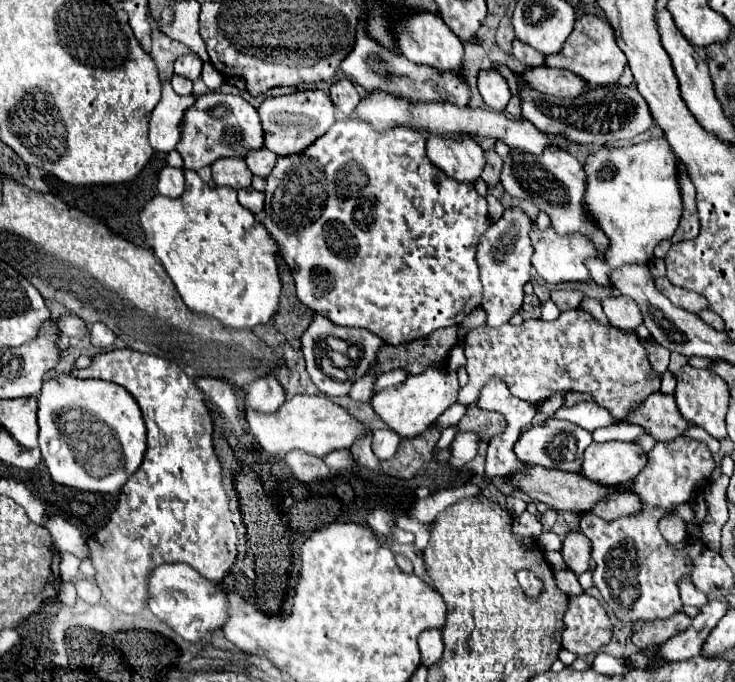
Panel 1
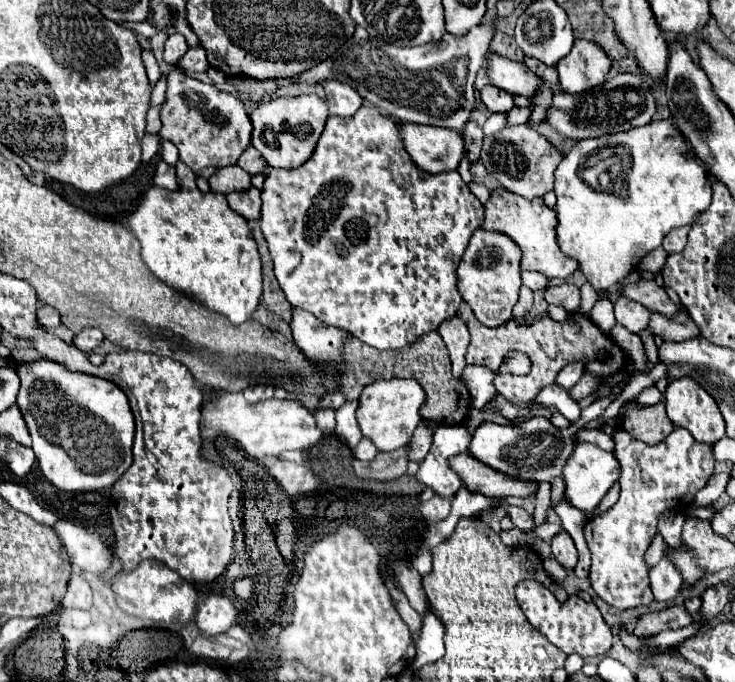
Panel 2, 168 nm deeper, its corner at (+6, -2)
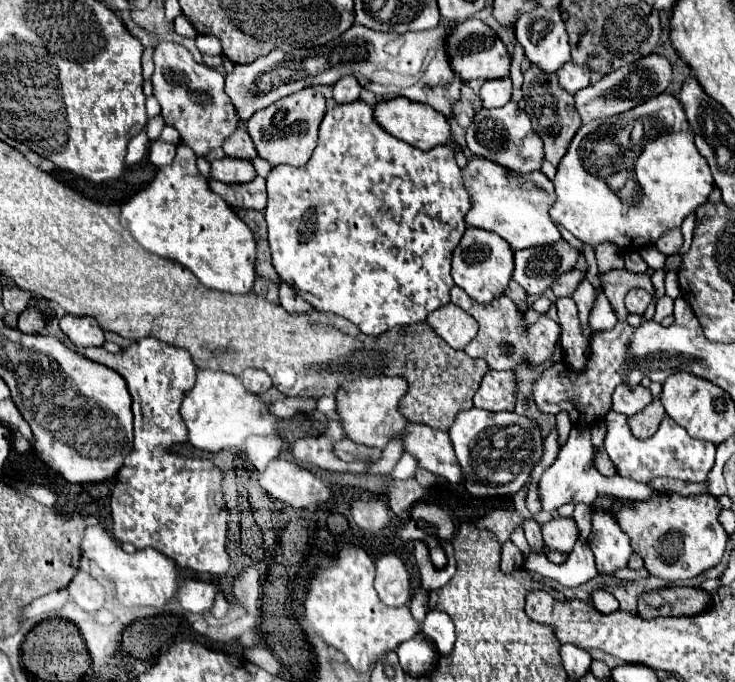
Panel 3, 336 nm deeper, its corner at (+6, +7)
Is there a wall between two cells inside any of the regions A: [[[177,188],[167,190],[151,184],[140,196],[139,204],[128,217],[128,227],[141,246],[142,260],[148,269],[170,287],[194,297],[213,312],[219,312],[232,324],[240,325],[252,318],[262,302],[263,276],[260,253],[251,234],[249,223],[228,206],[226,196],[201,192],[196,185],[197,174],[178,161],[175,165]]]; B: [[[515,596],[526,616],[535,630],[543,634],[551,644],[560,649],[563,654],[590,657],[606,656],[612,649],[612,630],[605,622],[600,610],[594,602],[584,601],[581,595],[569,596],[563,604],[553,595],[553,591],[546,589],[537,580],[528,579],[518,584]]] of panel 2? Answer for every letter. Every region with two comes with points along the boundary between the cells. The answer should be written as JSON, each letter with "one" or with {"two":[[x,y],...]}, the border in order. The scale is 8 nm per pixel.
{"A":"one","B":"one"}

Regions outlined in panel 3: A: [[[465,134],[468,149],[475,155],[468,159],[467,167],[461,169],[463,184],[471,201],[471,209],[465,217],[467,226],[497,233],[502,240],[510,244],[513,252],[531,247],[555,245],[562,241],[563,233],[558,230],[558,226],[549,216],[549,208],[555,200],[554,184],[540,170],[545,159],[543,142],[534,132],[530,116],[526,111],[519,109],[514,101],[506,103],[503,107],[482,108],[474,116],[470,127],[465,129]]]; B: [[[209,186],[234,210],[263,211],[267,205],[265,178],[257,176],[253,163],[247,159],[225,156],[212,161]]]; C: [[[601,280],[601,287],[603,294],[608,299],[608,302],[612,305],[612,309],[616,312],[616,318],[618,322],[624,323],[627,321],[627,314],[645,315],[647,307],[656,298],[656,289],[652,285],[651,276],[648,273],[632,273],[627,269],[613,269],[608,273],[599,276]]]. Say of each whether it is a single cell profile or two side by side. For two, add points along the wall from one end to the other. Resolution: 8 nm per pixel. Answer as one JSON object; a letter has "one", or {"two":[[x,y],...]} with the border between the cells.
{"A":{"two":[[475,156],[495,161],[514,173],[522,174],[534,170],[540,171]]},"B":{"two":[[256,175],[251,180],[239,183],[226,183],[209,178]]},"C":{"two":[[654,299],[644,288],[632,288],[624,296],[624,305],[628,312]]}}

